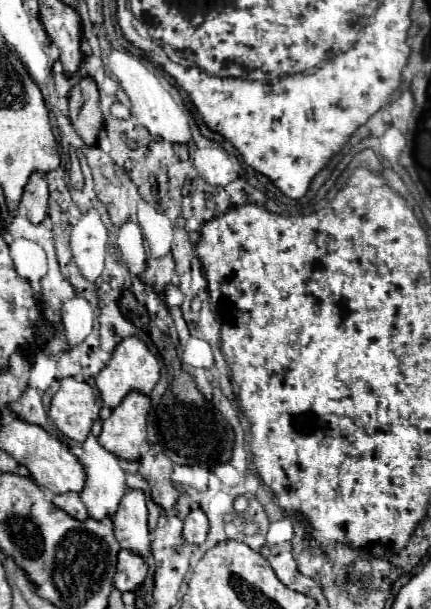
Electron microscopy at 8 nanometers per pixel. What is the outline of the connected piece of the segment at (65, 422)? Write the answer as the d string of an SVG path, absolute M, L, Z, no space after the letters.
M63 378L51 400L49 418L71 440L85 442L93 422L99 418L99 404L93 388L75 378Z

